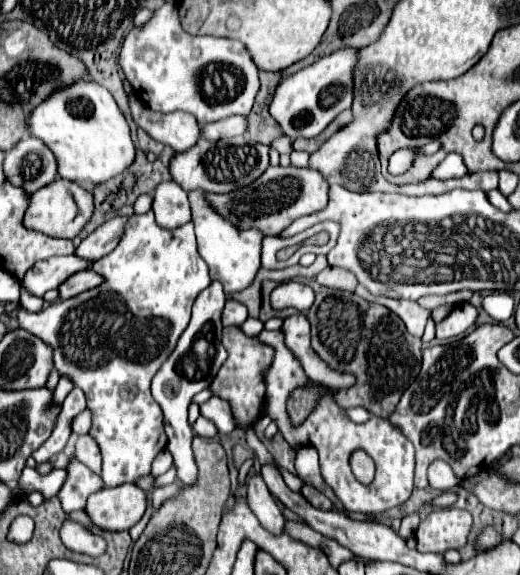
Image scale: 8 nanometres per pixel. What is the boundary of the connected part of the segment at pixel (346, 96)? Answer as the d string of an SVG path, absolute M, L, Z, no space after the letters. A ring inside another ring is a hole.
M337 49L317 63L289 75L277 87L271 101L271 115L277 119L287 137L315 137L319 135L341 111L351 109L353 103L353 71L359 63L359 49Z

